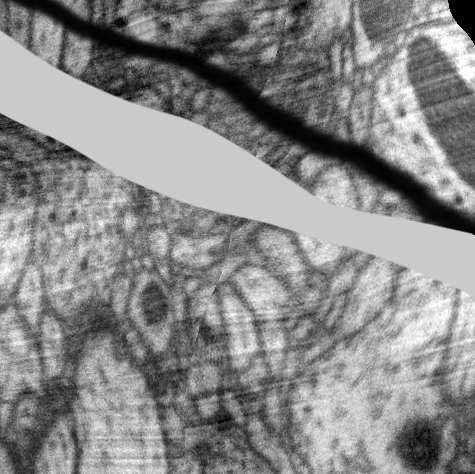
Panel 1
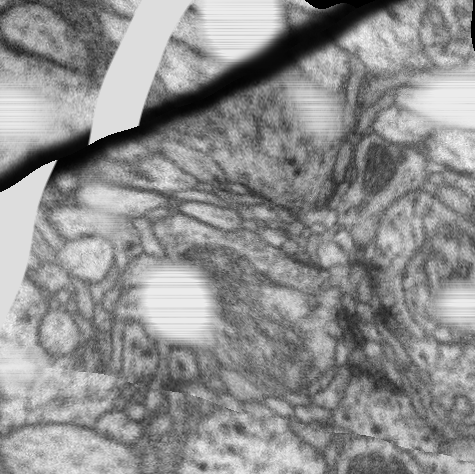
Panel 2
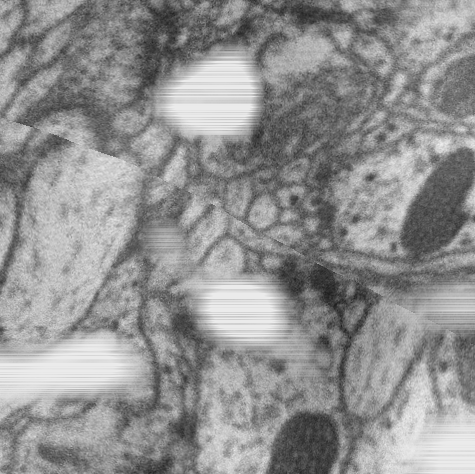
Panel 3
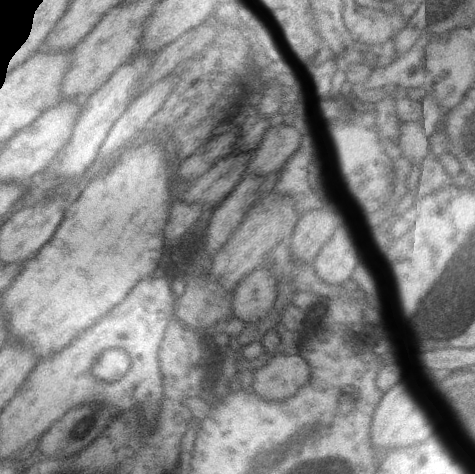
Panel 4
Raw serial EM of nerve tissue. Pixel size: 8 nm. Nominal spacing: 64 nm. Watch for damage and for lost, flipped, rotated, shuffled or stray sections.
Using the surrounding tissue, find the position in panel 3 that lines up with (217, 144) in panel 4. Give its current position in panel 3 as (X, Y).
(148, 99)

